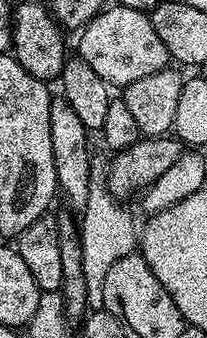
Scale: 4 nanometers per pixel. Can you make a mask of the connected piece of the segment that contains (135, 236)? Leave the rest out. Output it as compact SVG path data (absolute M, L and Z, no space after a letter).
M90 180L87 207L83 211L85 217L79 221L81 254L83 255L83 283L87 283L88 308L95 310L103 306L103 279L107 279L107 271L119 259L134 252L139 245L139 225L133 222L129 213L120 209L118 202L109 193L108 184L104 180Z

